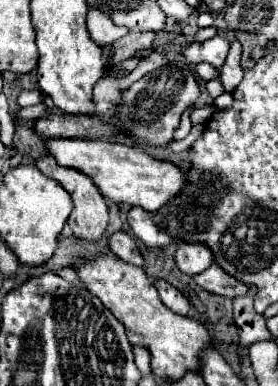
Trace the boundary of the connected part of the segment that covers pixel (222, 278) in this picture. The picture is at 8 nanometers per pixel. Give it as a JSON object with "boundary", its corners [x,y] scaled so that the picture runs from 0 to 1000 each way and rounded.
{"boundary":[[[759,684],[745,699],[687,715],[687,720],[701,725],[701,736],[737,746],[745,756],[766,756],[766,762],[788,762],[809,772],[853,772],[888,756],[888,741],[874,731],[860,731],[838,715],[824,715],[817,705],[802,705],[781,684]]]}

